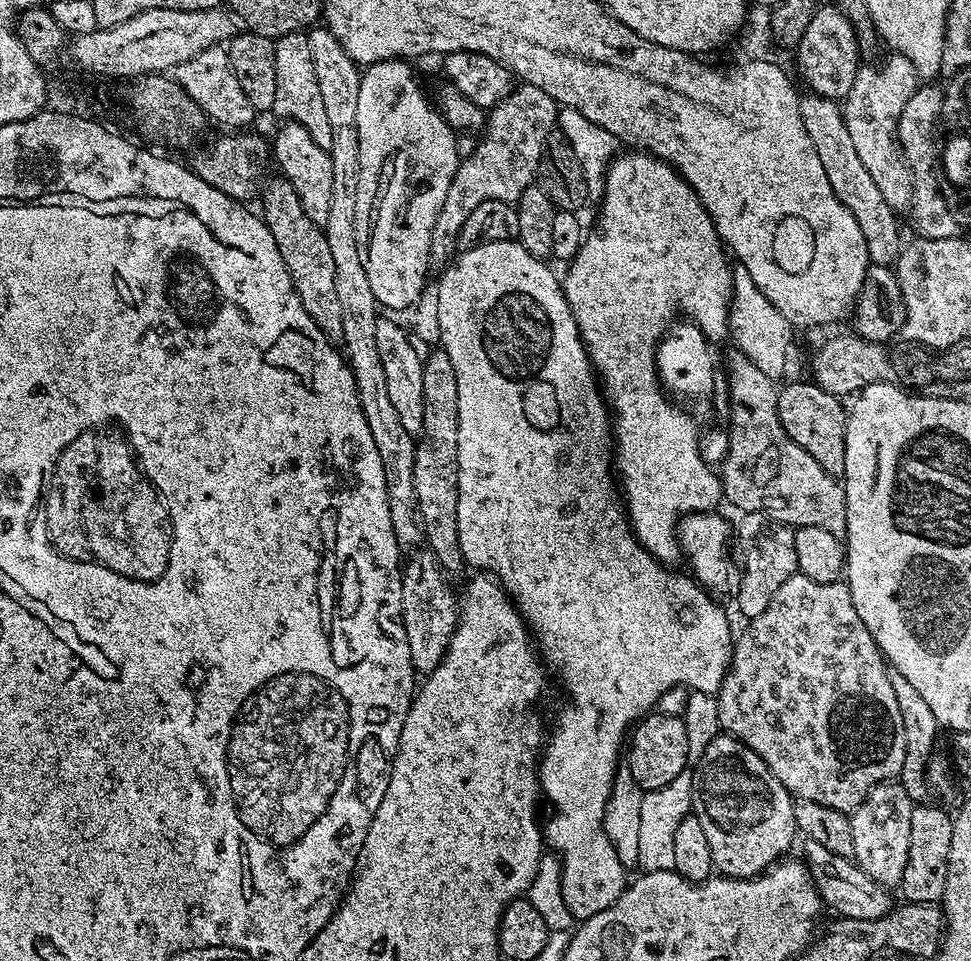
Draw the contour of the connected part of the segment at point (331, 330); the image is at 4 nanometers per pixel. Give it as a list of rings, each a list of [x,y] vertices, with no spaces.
[[[283,178],[275,179],[269,179],[262,188],[264,224],[270,234],[274,234],[278,254],[282,254],[282,262],[286,262],[294,290],[302,306],[306,306],[306,314],[314,318],[314,322],[328,335],[329,340],[343,341],[342,310],[334,283],[334,257],[330,251],[330,242],[326,242],[323,227],[306,218],[306,210],[302,210],[302,202],[298,202],[294,186],[290,186],[290,182]]]

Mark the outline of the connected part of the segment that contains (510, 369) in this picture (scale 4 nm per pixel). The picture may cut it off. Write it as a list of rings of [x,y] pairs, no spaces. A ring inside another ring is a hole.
[[[517,239],[507,240],[506,242],[484,242],[483,244],[479,244],[477,248],[469,248],[461,251],[459,255],[443,269],[442,275],[444,275],[444,277],[438,280],[436,289],[438,290],[438,326],[442,326],[440,344],[446,354],[449,355],[450,363],[454,366],[454,373],[456,373],[458,378],[458,542],[460,543],[460,552],[464,555],[465,561],[472,563],[473,560],[473,562],[480,567],[477,569],[487,570],[491,573],[498,581],[500,587],[508,593],[508,597],[512,600],[512,603],[515,604],[517,610],[519,610],[520,617],[522,617],[525,624],[527,624],[529,633],[534,634],[534,640],[538,645],[538,652],[542,657],[543,663],[547,665],[549,669],[556,668],[557,674],[560,675],[562,679],[568,680],[568,692],[572,695],[572,701],[557,714],[556,725],[550,728],[546,736],[546,743],[542,748],[542,755],[540,758],[540,790],[546,797],[546,800],[548,796],[549,802],[552,803],[552,817],[550,817],[548,821],[546,819],[543,821],[542,836],[546,841],[547,847],[549,844],[549,846],[553,848],[549,848],[553,853],[561,854],[560,852],[564,852],[564,856],[561,855],[559,857],[562,898],[566,902],[566,906],[570,910],[570,914],[573,918],[583,922],[589,920],[594,914],[598,914],[602,910],[609,908],[609,906],[623,894],[626,887],[626,879],[624,880],[626,869],[623,862],[618,858],[616,848],[610,842],[607,833],[604,832],[604,812],[608,808],[608,799],[612,793],[612,784],[616,781],[616,769],[621,763],[622,753],[626,748],[626,737],[629,735],[630,729],[637,722],[643,720],[645,716],[649,715],[649,713],[659,705],[662,694],[666,694],[666,690],[670,690],[676,684],[681,684],[683,688],[694,692],[711,692],[713,694],[719,692],[722,682],[724,681],[724,675],[727,674],[728,667],[732,665],[734,631],[732,632],[732,624],[728,621],[727,614],[712,601],[715,599],[713,599],[705,589],[701,588],[691,575],[685,574],[685,576],[679,576],[678,573],[672,572],[676,570],[673,570],[669,565],[657,560],[656,557],[640,543],[639,538],[636,536],[635,532],[632,531],[630,517],[626,511],[625,505],[622,503],[622,496],[618,491],[617,481],[614,479],[614,432],[610,427],[610,408],[606,403],[605,397],[602,395],[602,388],[598,383],[597,373],[593,369],[591,360],[588,359],[588,350],[584,339],[580,337],[580,331],[576,325],[574,314],[570,310],[570,306],[564,297],[561,277],[559,275],[555,276],[555,274],[547,268],[548,266],[549,265],[545,263],[545,261],[534,258],[534,254],[530,254],[530,250],[526,250],[526,246],[522,246]]]

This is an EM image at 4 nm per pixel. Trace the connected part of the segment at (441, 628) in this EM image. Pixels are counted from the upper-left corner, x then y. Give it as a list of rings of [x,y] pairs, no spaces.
[[[416,550],[411,553],[412,556],[403,561],[402,575],[402,622],[406,630],[406,642],[410,642],[410,658],[412,667],[417,673],[427,674],[435,670],[438,662],[446,654],[450,646],[450,638],[456,629],[458,619],[458,600],[454,595],[452,597],[452,588],[448,585],[449,577],[446,575],[440,563],[436,561],[436,555],[430,550]]]

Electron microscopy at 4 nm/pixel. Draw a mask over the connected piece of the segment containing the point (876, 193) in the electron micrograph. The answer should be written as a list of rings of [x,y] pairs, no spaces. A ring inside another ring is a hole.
[[[804,94],[800,97],[800,113],[802,114],[802,126],[806,126],[806,134],[810,134],[810,142],[814,142],[814,151],[822,162],[822,170],[826,170],[830,190],[834,190],[838,202],[842,202],[842,206],[846,206],[846,210],[854,214],[854,222],[858,222],[858,227],[862,229],[862,234],[866,238],[869,261],[874,264],[895,265],[902,247],[900,228],[896,225],[897,213],[886,202],[886,198],[882,198],[882,190],[878,190],[874,178],[870,178],[870,170],[862,166],[862,158],[858,158],[858,150],[854,150],[854,142],[850,139],[850,130],[846,130],[841,105],[835,100]]]

